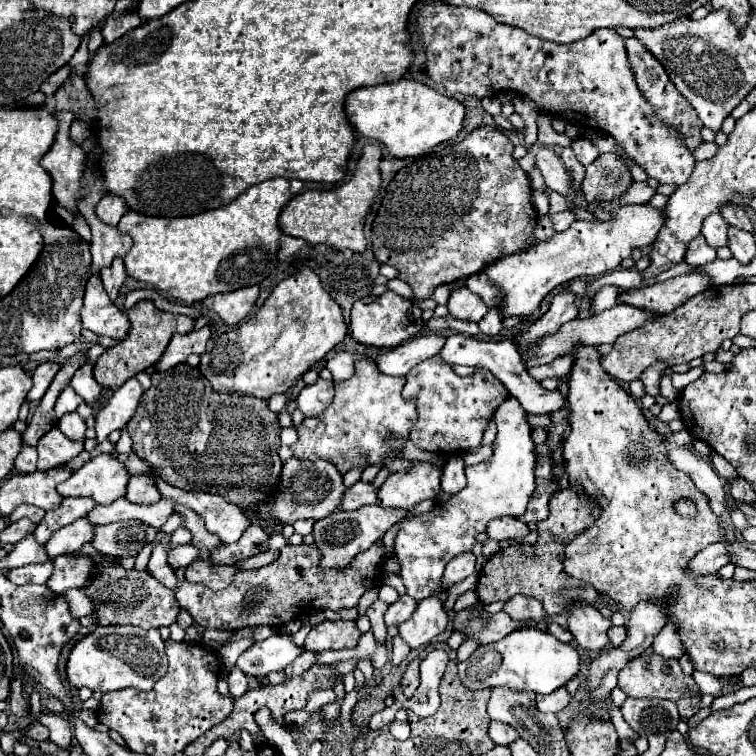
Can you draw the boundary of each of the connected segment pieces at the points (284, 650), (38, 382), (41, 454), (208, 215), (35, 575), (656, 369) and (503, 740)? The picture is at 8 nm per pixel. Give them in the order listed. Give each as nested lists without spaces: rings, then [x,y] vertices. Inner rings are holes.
[[[274,634],[254,646],[250,646],[236,662],[236,666],[252,676],[268,676],[270,672],[280,672],[288,662],[292,662],[304,648],[298,648],[288,634]]]
[[[44,362],[44,364],[36,366],[36,368],[30,372],[34,386],[32,386],[32,390],[28,392],[28,398],[26,398],[28,402],[32,402],[32,400],[40,400],[40,398],[46,394],[46,390],[48,390],[50,382],[54,380],[58,368],[60,368],[58,362]]]
[[[58,428],[46,432],[38,442],[38,470],[50,470],[68,464],[84,450],[84,442],[66,438]]]
[[[272,178],[272,180],[250,186],[244,194],[240,194],[234,202],[226,204],[224,208],[216,208],[196,216],[158,218],[158,216],[146,216],[146,214],[136,214],[134,210],[128,210],[124,218],[118,222],[120,230],[130,234],[134,242],[130,252],[124,256],[126,272],[128,276],[150,284],[154,290],[168,294],[166,298],[184,302],[184,304],[202,302],[210,294],[232,292],[238,288],[260,284],[278,266],[278,248],[282,238],[278,216],[284,204],[290,200],[290,196],[292,196],[290,180]]]
[[[52,562],[42,564],[26,564],[20,568],[14,568],[8,572],[8,578],[14,584],[46,584],[46,580],[52,574]]]
[[[656,364],[656,366],[648,368],[648,370],[644,370],[644,374],[642,374],[640,380],[644,382],[646,394],[650,394],[650,396],[660,394],[658,384],[660,384],[660,378],[662,378],[662,374],[664,374],[664,368],[666,368],[666,364]]]
[[[490,722],[488,734],[494,740],[494,744],[498,744],[498,746],[510,746],[512,742],[518,740],[518,732],[512,726],[502,724],[502,722]]]

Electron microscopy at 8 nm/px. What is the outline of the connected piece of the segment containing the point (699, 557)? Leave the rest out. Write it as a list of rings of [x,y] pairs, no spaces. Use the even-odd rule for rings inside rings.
[[[722,540],[722,542],[710,544],[704,550],[700,550],[700,554],[696,554],[696,558],[692,558],[690,568],[696,574],[708,574],[708,572],[718,572],[728,562],[730,562],[728,548],[726,548],[726,542]]]

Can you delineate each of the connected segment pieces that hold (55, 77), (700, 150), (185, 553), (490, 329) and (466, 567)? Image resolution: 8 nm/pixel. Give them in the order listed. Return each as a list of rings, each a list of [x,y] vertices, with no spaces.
[[[66,64],[66,66],[62,66],[58,72],[54,72],[42,86],[40,86],[40,92],[44,92],[46,96],[52,96],[64,82],[66,82],[66,78],[72,74],[72,68]]]
[[[702,142],[694,152],[696,152],[696,158],[698,158],[698,160],[712,158],[712,156],[716,154],[716,144],[714,144],[714,142]]]
[[[180,544],[176,548],[172,548],[168,552],[168,562],[174,566],[174,568],[180,568],[180,566],[188,566],[192,564],[196,558],[200,558],[200,548],[194,546],[194,544]]]
[[[490,308],[488,314],[478,322],[480,332],[484,332],[486,336],[496,336],[502,330],[502,318],[500,314],[496,314],[496,308]]]
[[[472,552],[456,556],[452,562],[448,562],[446,572],[444,572],[442,580],[440,580],[440,586],[444,590],[448,590],[450,586],[462,582],[464,578],[468,578],[474,572],[474,566],[476,566],[476,556]]]

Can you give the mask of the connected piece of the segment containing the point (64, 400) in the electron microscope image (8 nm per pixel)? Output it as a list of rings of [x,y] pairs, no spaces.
[[[72,388],[62,390],[60,396],[58,396],[58,400],[56,400],[56,406],[54,406],[54,410],[56,410],[56,418],[62,418],[62,416],[68,414],[68,412],[74,412],[76,406],[78,406],[80,402],[82,402],[82,398],[80,398],[78,394],[74,394]]]

